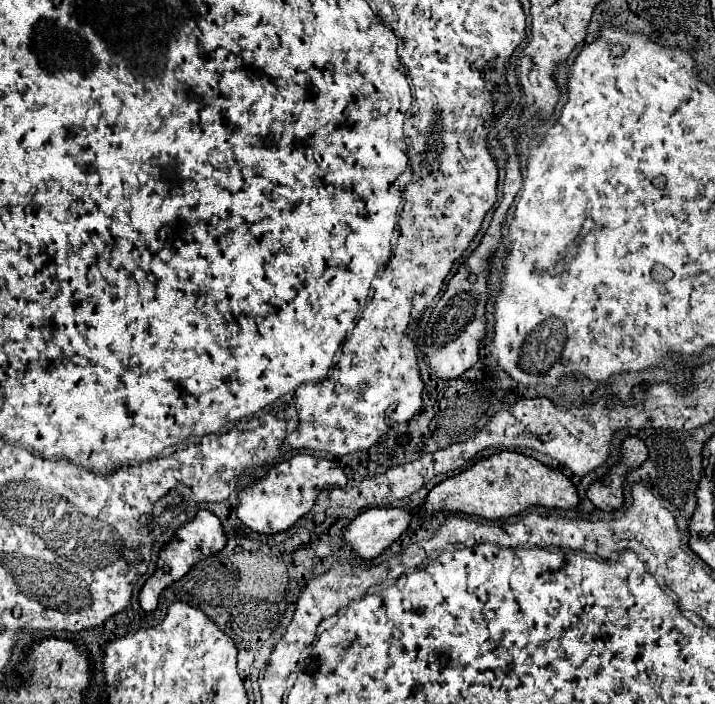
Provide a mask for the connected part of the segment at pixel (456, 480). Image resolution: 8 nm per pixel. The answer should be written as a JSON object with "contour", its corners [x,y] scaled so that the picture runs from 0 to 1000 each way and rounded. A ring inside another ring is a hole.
{"contour":[[[698,642],[681,653],[667,656],[656,668],[620,682],[611,688],[586,727],[583,736],[606,736],[611,727],[634,730],[664,730],[681,739],[703,739],[729,730],[743,719],[762,719],[776,724],[801,724],[810,716],[807,693],[782,668],[773,668],[743,648],[723,642]]]}

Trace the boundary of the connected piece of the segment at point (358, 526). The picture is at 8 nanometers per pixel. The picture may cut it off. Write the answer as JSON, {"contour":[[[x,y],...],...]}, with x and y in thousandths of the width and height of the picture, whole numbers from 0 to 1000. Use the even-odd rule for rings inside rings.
{"contour":[[[519,722],[505,727],[480,753],[480,773],[505,795],[527,793],[572,747],[575,727],[561,722]]]}

